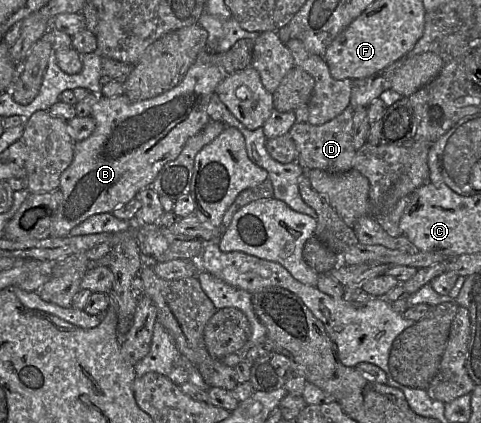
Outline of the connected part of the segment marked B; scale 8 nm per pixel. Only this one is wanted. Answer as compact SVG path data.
M196 61L175 87L156 97L134 102L126 94L101 96L92 107L94 131L86 139L75 143L73 160L61 174L59 189L63 198L51 223L50 237L68 237L70 231L87 218L112 213L141 190L151 186L164 165L176 159L187 140L208 124L210 118L207 106L210 97L226 75L210 63Z

